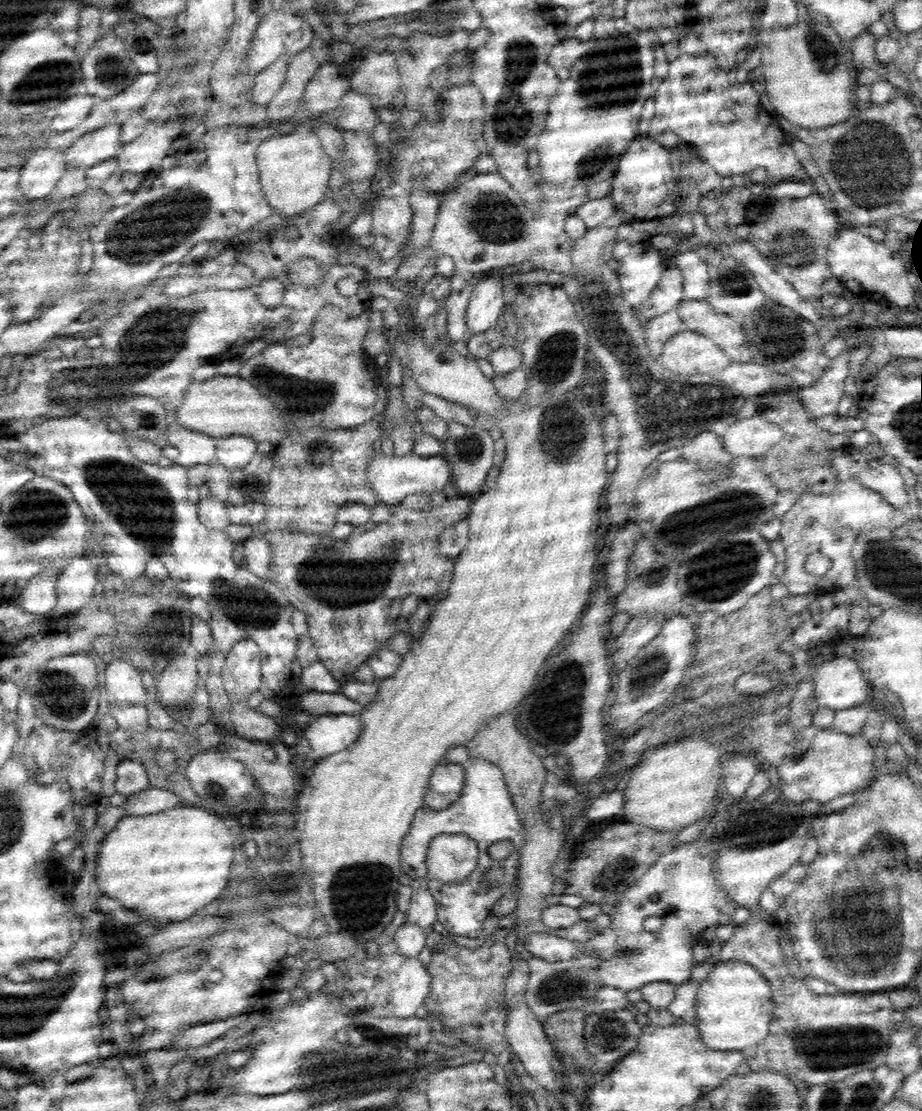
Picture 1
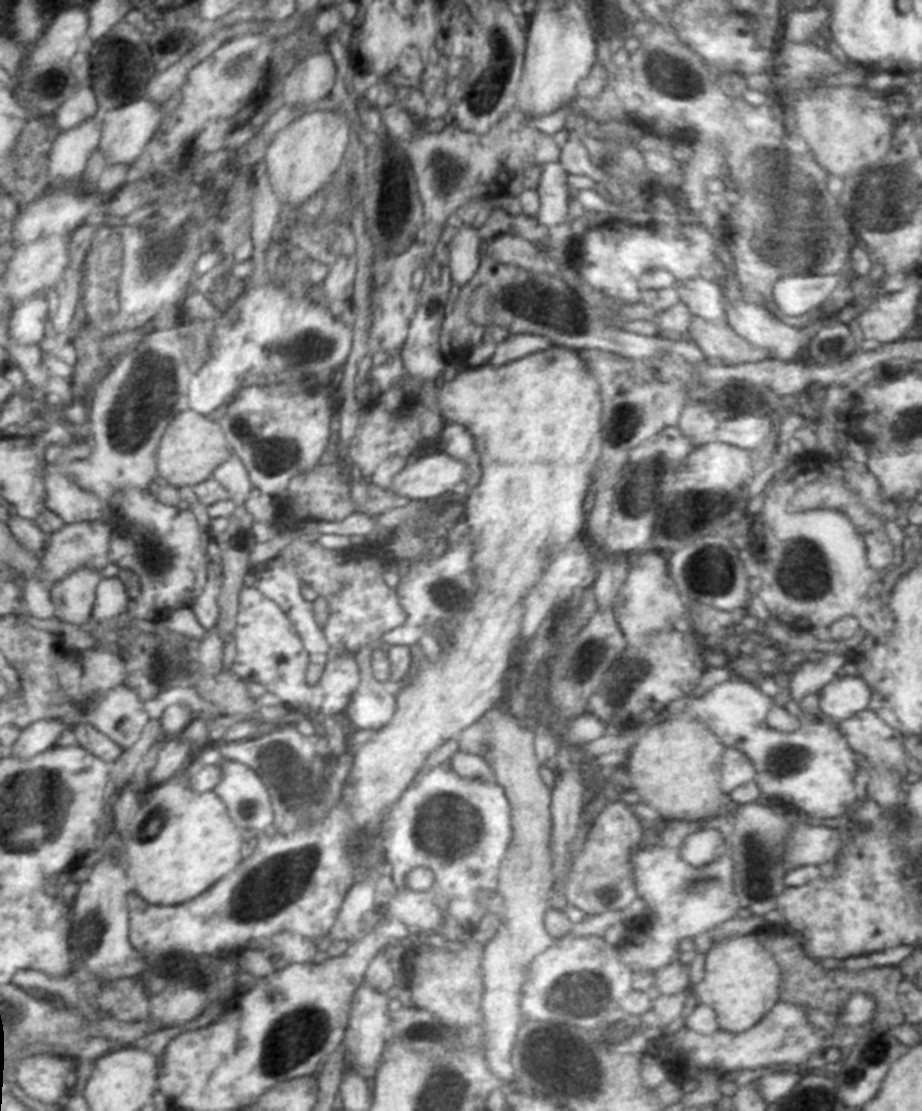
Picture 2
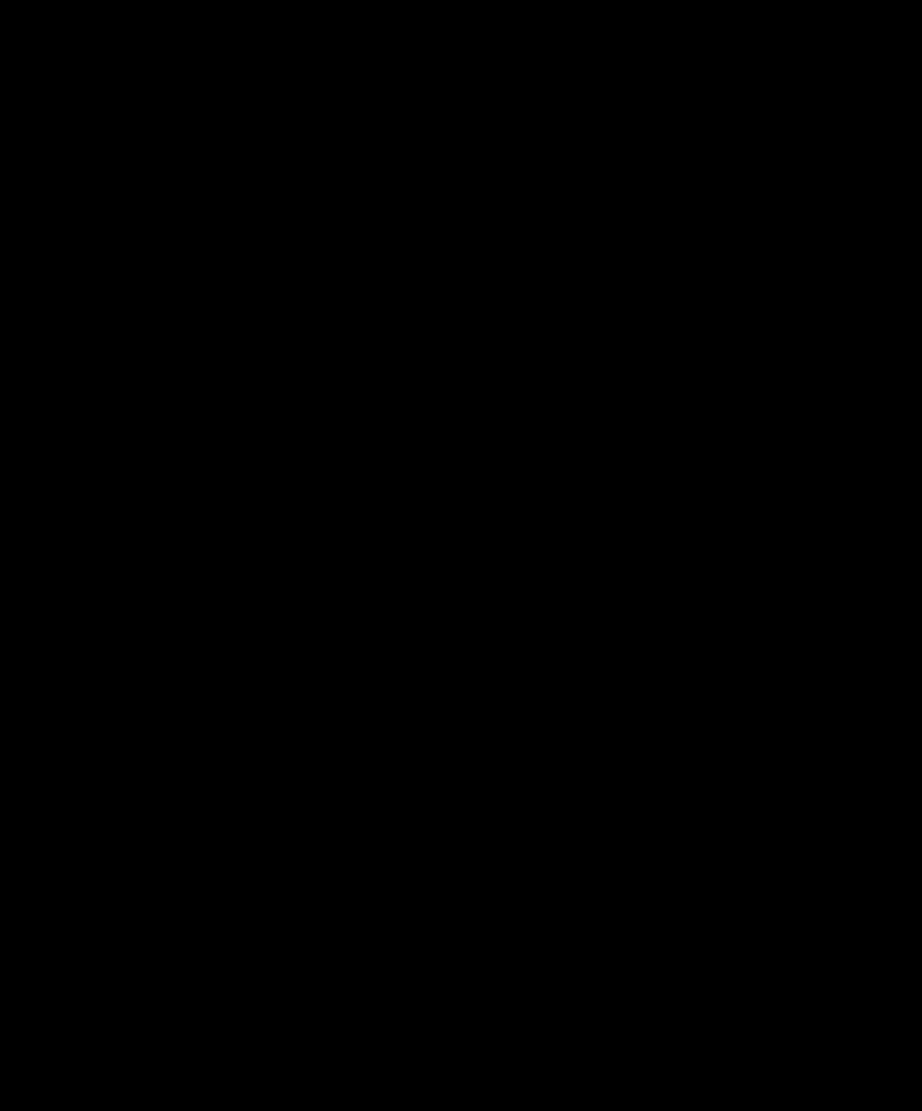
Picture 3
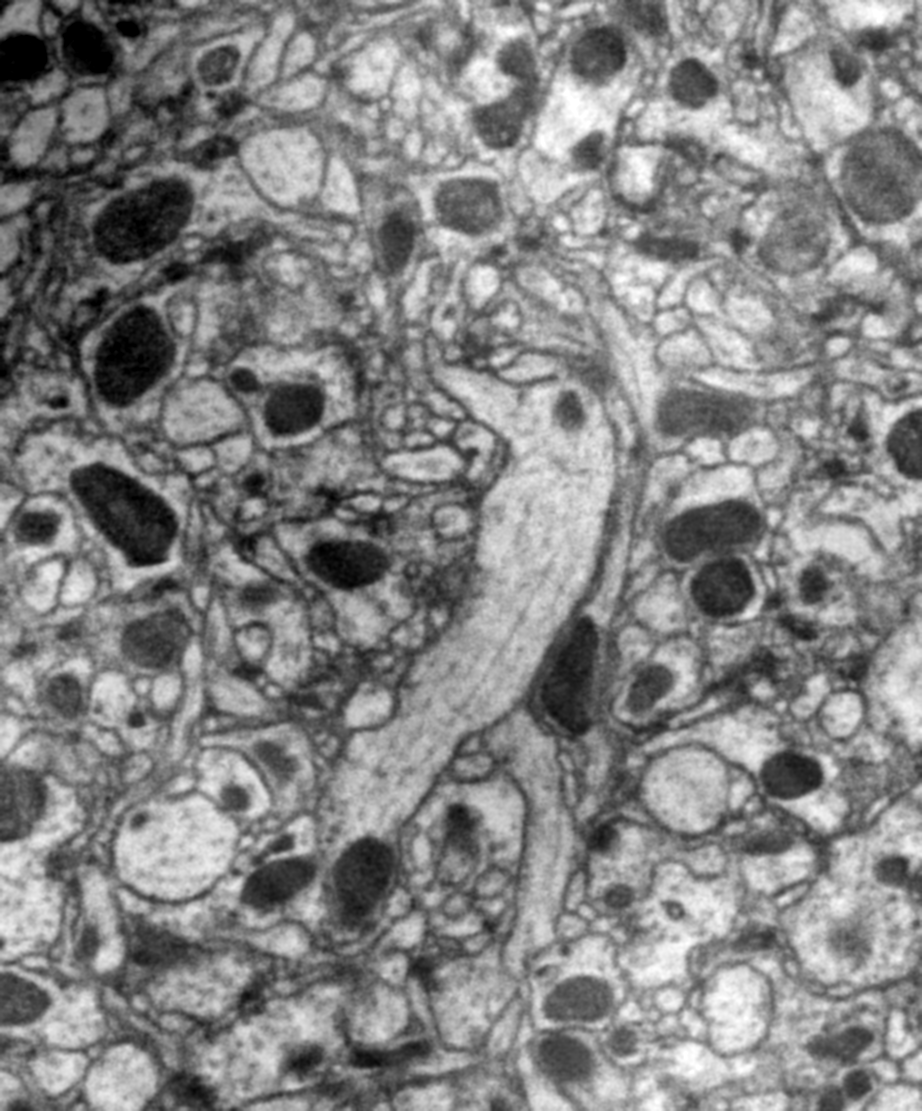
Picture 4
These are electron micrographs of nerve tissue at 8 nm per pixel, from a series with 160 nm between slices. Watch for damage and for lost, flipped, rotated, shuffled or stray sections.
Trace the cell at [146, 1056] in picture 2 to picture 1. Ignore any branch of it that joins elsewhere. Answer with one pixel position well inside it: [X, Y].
[99, 1109]

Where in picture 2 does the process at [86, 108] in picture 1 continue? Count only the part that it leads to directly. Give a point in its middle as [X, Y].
[82, 104]

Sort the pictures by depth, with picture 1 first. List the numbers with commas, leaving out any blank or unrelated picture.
1, 4, 2

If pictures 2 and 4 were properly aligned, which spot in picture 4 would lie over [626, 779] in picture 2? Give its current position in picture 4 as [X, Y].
[642, 791]

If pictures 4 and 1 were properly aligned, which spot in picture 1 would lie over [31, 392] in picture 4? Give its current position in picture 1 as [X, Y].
[39, 380]

